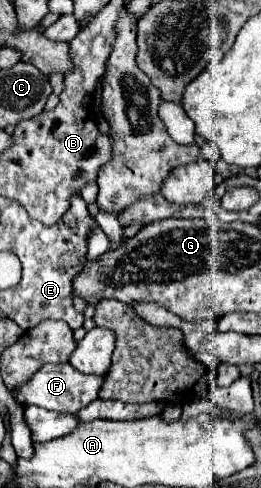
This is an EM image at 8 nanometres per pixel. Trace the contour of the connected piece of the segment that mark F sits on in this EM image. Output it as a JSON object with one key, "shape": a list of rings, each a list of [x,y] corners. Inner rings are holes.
{"shape":[[[70,363],[44,365],[26,385],[22,385],[16,391],[16,399],[18,403],[24,403],[24,405],[38,405],[44,409],[60,411],[60,413],[78,413],[82,407],[98,399],[98,391],[102,389],[102,383],[104,383],[104,375],[80,373]]]}

